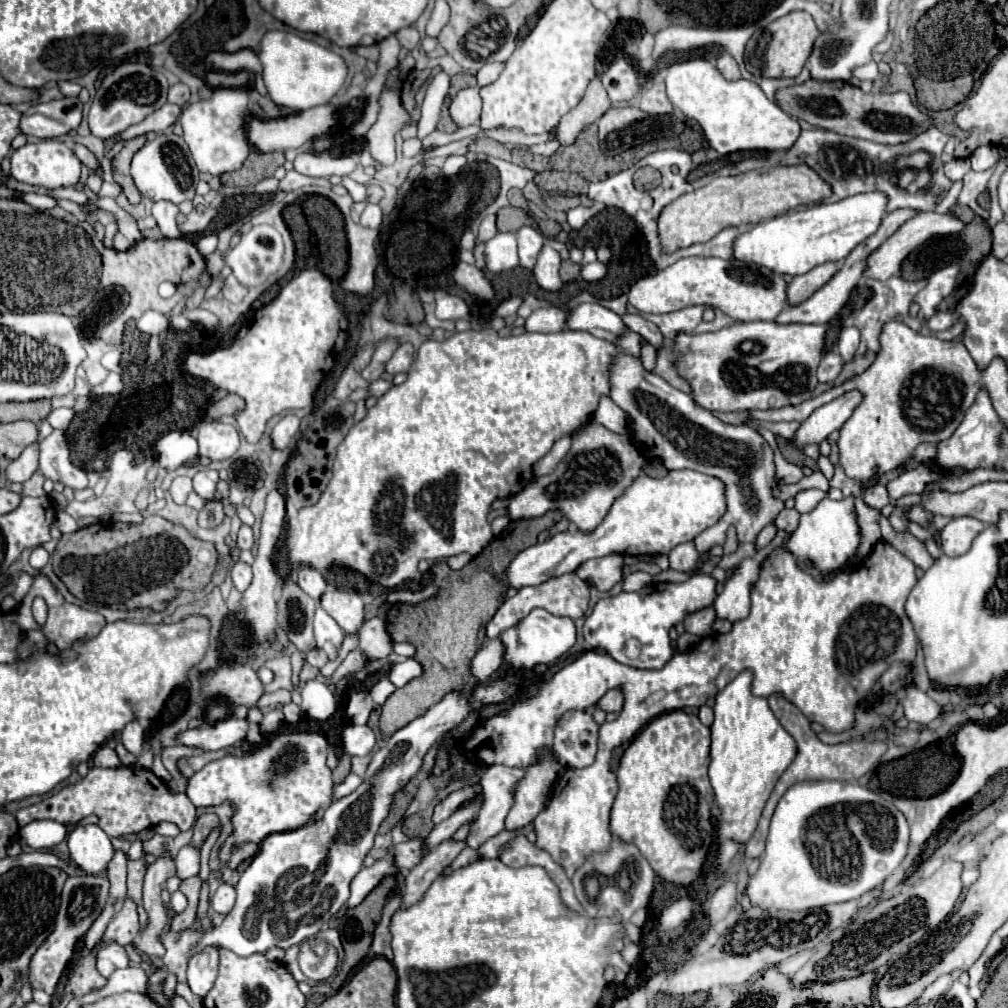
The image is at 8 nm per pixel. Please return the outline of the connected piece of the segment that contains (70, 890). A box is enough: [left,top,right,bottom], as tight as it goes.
[28,876,108,994]

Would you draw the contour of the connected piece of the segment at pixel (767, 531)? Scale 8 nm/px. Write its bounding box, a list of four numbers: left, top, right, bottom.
[756,522,776,548]

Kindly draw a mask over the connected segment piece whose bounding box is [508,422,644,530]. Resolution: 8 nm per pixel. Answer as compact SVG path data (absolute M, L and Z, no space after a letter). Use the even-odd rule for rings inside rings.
M590 422L572 438L572 448L554 474L536 478L522 492L510 498L508 518L536 518L550 510L560 510L578 530L594 530L594 526L600 526L602 518L606 518L614 498L618 498L626 486L632 486L642 466L644 456L630 434L614 434L604 426Z

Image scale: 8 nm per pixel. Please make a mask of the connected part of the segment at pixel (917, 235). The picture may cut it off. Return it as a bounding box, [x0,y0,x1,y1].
[864,212,964,280]

